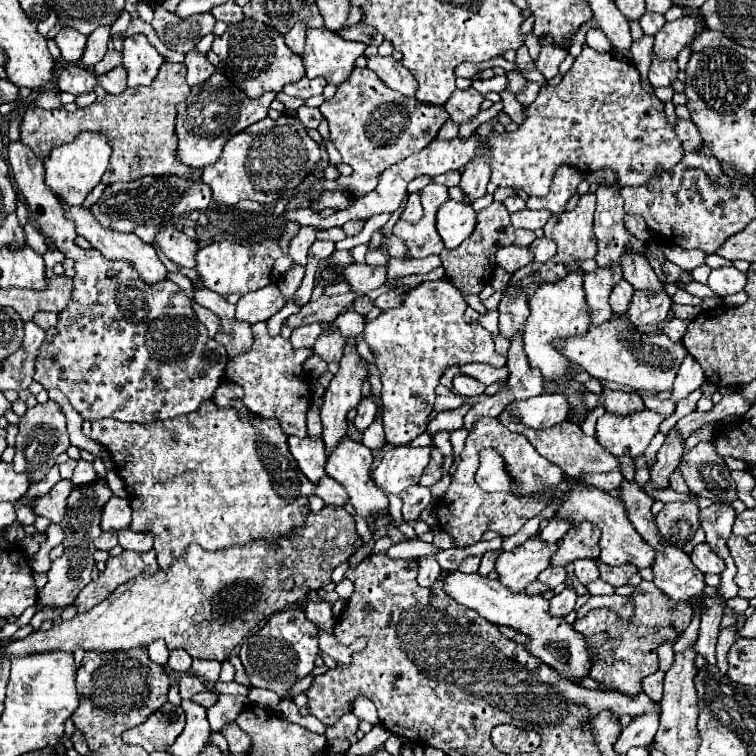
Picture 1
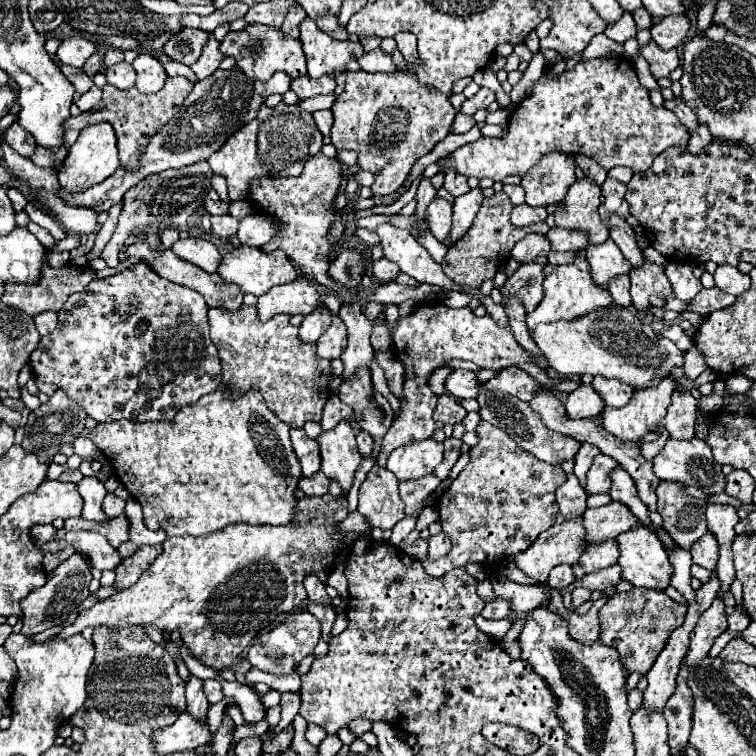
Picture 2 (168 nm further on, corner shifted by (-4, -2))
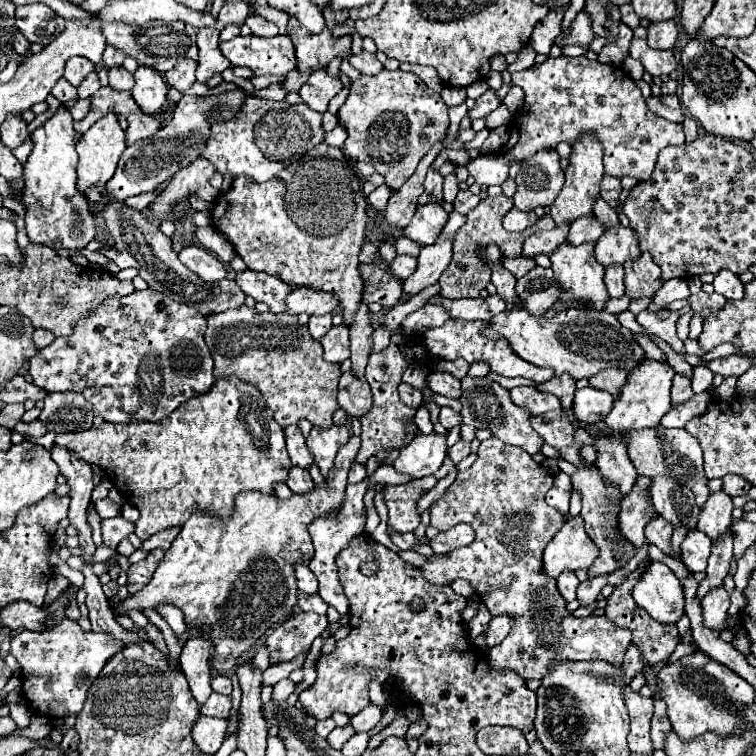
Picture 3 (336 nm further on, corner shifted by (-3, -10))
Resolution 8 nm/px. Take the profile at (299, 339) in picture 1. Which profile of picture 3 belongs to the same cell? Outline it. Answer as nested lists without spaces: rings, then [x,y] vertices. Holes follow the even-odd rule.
[[[325,314],[325,316],[311,316],[309,320],[309,334],[315,338],[315,340],[321,340],[331,328],[331,314]]]

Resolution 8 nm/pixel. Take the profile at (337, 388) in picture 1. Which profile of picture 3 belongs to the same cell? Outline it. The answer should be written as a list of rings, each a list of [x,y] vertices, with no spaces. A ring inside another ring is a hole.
[[[319,144],[311,154],[289,164],[275,178],[267,182],[251,182],[249,178],[235,178],[233,186],[215,200],[213,226],[225,234],[233,244],[235,252],[245,260],[251,270],[281,276],[283,282],[293,286],[317,288],[323,292],[333,292],[343,308],[343,324],[351,326],[355,310],[361,304],[363,282],[359,276],[359,250],[365,242],[367,224],[367,200],[361,192],[361,180],[353,172],[353,166],[343,156],[339,148],[329,148]]]

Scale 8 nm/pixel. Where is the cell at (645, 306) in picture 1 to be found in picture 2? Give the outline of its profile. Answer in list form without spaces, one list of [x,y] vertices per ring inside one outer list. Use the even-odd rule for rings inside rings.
[[[644,260],[644,266],[632,268],[628,276],[632,282],[630,296],[632,296],[632,304],[636,310],[648,312],[648,308],[650,308],[648,298],[652,294],[656,294],[660,298],[674,298],[662,264],[654,264],[654,262]]]

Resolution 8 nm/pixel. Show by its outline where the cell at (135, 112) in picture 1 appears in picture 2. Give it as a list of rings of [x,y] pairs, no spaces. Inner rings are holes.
[[[180,76],[178,78],[168,78],[164,88],[160,92],[156,92],[156,94],[142,94],[136,88],[118,90],[118,88],[106,84],[102,88],[102,102],[106,104],[106,108],[100,110],[100,112],[82,112],[76,118],[72,116],[72,118],[68,118],[64,122],[64,128],[66,130],[70,130],[70,128],[82,130],[82,128],[86,128],[90,124],[96,124],[100,120],[110,122],[114,126],[114,130],[116,130],[116,136],[118,136],[118,150],[120,150],[122,166],[136,168],[138,166],[138,158],[144,152],[150,136],[154,136],[180,110],[182,102],[190,94],[192,86],[194,86],[192,82],[188,82],[186,78],[180,78]]]

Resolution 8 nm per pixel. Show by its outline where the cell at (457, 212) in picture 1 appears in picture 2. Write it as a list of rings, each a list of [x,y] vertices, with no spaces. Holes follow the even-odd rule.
[[[434,198],[432,204],[426,210],[424,220],[428,222],[430,232],[440,240],[448,240],[450,236],[450,226],[452,226],[452,206],[444,198]]]

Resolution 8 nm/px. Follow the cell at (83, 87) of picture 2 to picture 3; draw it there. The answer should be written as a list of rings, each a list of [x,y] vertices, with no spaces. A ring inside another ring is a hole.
[[[59,78],[59,80],[57,80],[57,84],[53,86],[51,94],[53,94],[59,102],[63,102],[63,104],[69,102],[69,100],[79,100],[79,96],[77,96],[77,86],[69,84],[65,78]]]

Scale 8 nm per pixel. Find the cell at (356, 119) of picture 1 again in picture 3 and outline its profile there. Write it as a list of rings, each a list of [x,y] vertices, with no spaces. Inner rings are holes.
[[[381,70],[377,76],[359,76],[339,110],[339,124],[347,130],[343,154],[357,162],[365,158],[397,192],[415,172],[421,158],[447,134],[447,106],[419,76],[403,70]]]

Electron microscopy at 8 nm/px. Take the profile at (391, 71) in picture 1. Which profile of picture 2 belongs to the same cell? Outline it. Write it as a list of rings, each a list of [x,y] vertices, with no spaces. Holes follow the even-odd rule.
[[[376,48],[372,52],[364,52],[358,58],[358,64],[364,72],[392,72],[392,70],[396,70],[396,64],[392,62],[390,54],[386,54],[380,48]]]

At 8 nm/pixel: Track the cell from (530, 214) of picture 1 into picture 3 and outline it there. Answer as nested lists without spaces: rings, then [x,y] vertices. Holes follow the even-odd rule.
[[[511,208],[507,212],[507,216],[503,218],[503,228],[509,232],[521,232],[521,230],[527,230],[533,224],[537,224],[537,220],[539,220],[539,216],[535,212],[521,212],[517,208]]]

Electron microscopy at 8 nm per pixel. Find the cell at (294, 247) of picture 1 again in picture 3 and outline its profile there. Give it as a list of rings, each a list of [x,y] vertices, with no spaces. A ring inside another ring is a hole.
[[[343,324],[333,326],[321,338],[321,346],[323,346],[323,358],[327,362],[341,364],[345,358],[349,358],[349,328]]]

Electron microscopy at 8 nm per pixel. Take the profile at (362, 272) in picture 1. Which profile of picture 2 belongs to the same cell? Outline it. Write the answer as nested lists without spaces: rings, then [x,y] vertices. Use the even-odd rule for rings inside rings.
[[[380,258],[380,260],[376,260],[374,266],[372,266],[372,274],[374,274],[380,282],[392,282],[392,280],[396,280],[396,276],[400,274],[400,268],[398,268],[398,264],[390,262],[388,258]]]

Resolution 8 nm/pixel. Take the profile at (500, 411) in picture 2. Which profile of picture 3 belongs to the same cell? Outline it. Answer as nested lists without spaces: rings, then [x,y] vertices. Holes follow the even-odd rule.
[[[465,376],[461,380],[461,386],[463,386],[463,398],[459,400],[463,404],[463,410],[461,410],[463,424],[475,426],[475,428],[487,428],[495,438],[503,440],[505,444],[519,446],[531,456],[541,452],[541,446],[545,444],[545,440],[533,430],[531,414],[527,414],[527,410],[519,410],[519,406],[511,402],[509,390],[505,390],[503,386],[499,386],[489,378],[471,378],[471,376]]]

